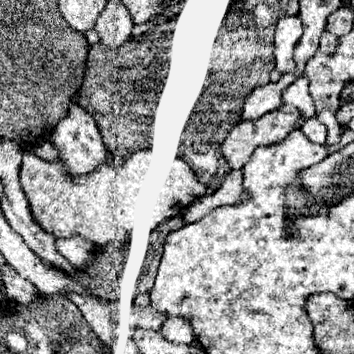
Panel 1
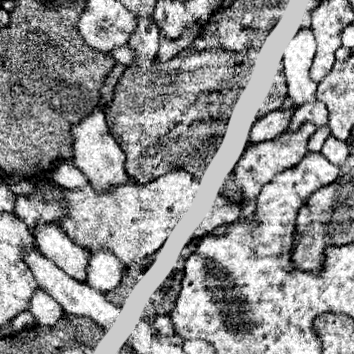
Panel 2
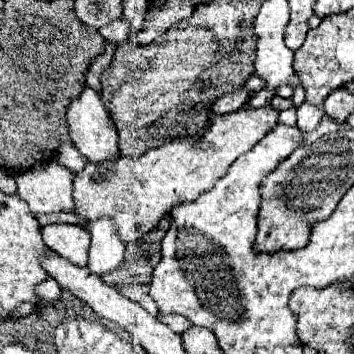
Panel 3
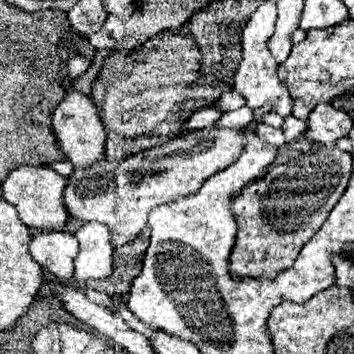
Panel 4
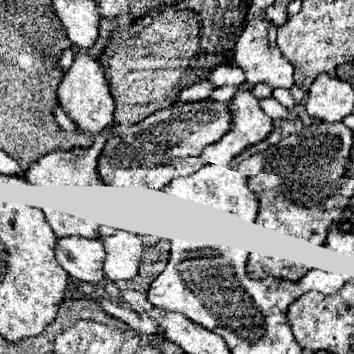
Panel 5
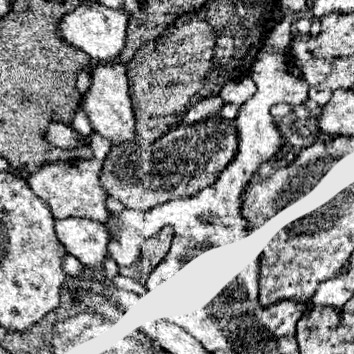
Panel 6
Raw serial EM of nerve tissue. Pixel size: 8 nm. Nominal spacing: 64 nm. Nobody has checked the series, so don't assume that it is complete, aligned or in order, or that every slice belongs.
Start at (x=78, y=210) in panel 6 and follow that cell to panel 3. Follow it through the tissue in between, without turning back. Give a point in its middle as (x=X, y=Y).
(x=48, y=188)

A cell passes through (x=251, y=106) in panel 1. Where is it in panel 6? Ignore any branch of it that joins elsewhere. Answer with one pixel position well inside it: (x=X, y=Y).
(x=205, y=108)

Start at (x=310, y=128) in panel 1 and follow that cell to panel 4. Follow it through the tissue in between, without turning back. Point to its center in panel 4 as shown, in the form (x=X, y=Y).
(x=293, y=129)

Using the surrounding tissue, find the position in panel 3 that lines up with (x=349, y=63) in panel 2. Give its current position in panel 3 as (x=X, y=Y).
(x=327, y=34)

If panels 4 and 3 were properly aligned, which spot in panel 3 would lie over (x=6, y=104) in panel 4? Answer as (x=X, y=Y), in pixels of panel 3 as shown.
(x=19, y=95)

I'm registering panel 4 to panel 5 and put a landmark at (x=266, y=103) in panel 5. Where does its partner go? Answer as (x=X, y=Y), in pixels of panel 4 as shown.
(x=261, y=130)

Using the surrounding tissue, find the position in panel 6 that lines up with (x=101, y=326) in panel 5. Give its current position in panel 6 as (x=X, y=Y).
(x=103, y=323)

